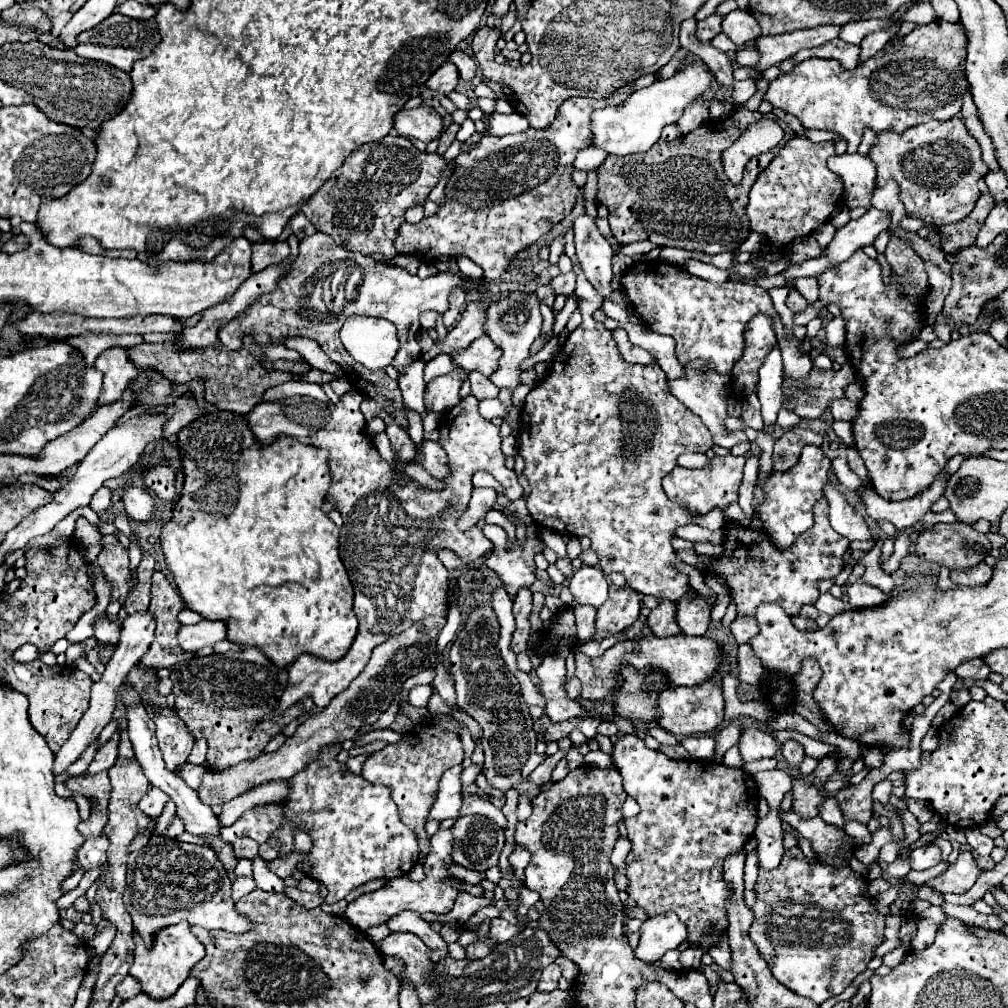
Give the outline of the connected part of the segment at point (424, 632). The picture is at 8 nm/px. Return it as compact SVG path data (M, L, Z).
M429 616L429 618L413 624L409 630L385 640L381 646L377 646L373 650L369 664L349 684L349 688L345 692L337 694L327 708L313 712L297 728L297 732L285 740L285 744L277 752L261 754L253 760L241 762L237 766L221 770L221 772L207 772L201 780L201 786L197 788L201 802L207 806L221 806L221 804L253 790L255 786L261 786L265 782L289 780L289 776L295 776L297 772L301 772L301 768L305 768L305 764L309 764L309 760L317 758L317 754L323 746L351 740L351 738L355 738L355 734L361 726L375 724L379 720L379 716L391 706L391 702L395 700L399 688L403 686L403 682L407 678L415 676L427 668L433 668L437 664L437 648L433 648L433 646L437 642L437 636L443 626L445 626L445 618Z

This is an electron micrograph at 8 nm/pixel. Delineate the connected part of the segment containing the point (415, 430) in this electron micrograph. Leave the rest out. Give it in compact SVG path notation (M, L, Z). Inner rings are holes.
M405 412L407 414L407 420L409 420L409 436L411 436L411 440L413 440L413 444L415 444L415 448L419 448L421 446L421 442L423 442L423 424L421 424L421 416L413 416L411 412Z

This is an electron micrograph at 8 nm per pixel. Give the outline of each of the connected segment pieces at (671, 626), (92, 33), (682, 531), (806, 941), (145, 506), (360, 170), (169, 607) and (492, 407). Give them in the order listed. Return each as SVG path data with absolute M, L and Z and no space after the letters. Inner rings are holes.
M661 600L657 608L651 610L647 616L647 626L653 630L655 636L675 636L679 634L679 626L675 620L677 612L677 602L673 600Z
M113 14L107 20L103 20L97 28L83 32L77 40L79 40L79 44L77 44L75 52L79 56L101 60L119 70L131 72L131 68L137 60L147 58L155 50L155 46L161 42L161 36L159 36L155 20L135 20L135 18L129 18L123 14Z
M687 524L687 526L675 528L675 536L683 538L683 540L693 540L693 542L713 542L713 544L723 544L723 530L711 532L711 530L707 530L707 528L695 526L695 524Z
M799 846L785 850L775 870L759 872L755 882L755 904L751 912L755 920L749 928L751 940L757 944L761 958L769 964L771 974L791 992L811 998L817 1004L839 996L861 972L867 970L875 948L885 940L885 916L881 916L867 896L869 878L851 870L849 864L831 866L825 862L809 862Z
M125 486L123 490L125 492L123 492L121 500L125 504L127 514L133 520L141 520L141 522L151 520L151 516L153 516L153 500L155 498L147 490L143 490L139 486Z
M385 136L377 142L367 142L331 174L331 178L303 204L301 212L315 224L319 232L329 234L337 246L361 252L375 260L391 260L397 256L395 238L403 224L405 210L415 204L425 204L429 192L437 186L445 166L455 162L439 154L419 152L403 136ZM357 212L357 232L347 224Z
M155 572L153 574L153 586L151 586L151 606L149 606L149 610L153 612L153 616L157 620L157 630L155 630L155 640L153 640L149 652L141 658L141 662L137 666L141 672L159 670L159 668L173 668L177 662L185 662L185 660L191 660L193 658L191 652L181 652L181 648L177 644L177 630L181 626L179 620L177 620L177 614L179 614L179 610L183 606L185 604L181 600L177 588L173 588L161 572Z
M487 398L479 402L479 412L489 420L489 418L505 418L507 416L507 406L499 398Z

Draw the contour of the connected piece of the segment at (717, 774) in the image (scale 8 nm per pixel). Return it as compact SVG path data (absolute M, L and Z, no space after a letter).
M621 734L611 756L623 776L625 792L641 806L637 816L625 820L629 840L633 844L627 858L629 898L633 898L639 908L647 910L649 916L675 912L687 926L689 940L697 940L701 934L707 934L711 924L715 924L715 930L725 930L725 900L729 900L731 892L723 880L723 860L729 852L741 850L757 826L757 788L753 776L743 770L733 770L725 764L705 760L671 760L663 752L649 750L643 740L633 734Z

